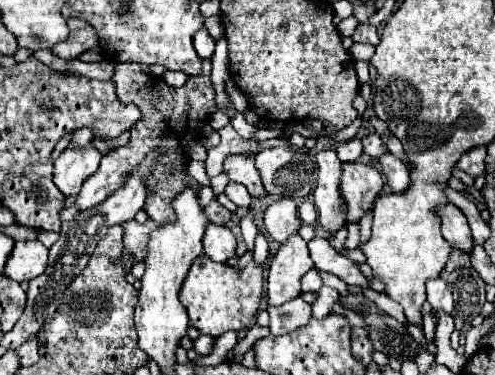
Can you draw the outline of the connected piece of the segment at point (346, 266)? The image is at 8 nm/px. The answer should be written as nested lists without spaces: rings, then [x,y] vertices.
[[[313,238],[313,240],[309,242],[309,252],[311,252],[311,258],[313,258],[317,270],[335,274],[335,276],[341,278],[345,284],[369,288],[369,280],[361,274],[359,264],[355,264],[355,262],[349,260],[347,256],[339,254],[327,240],[323,240],[323,238]]]

